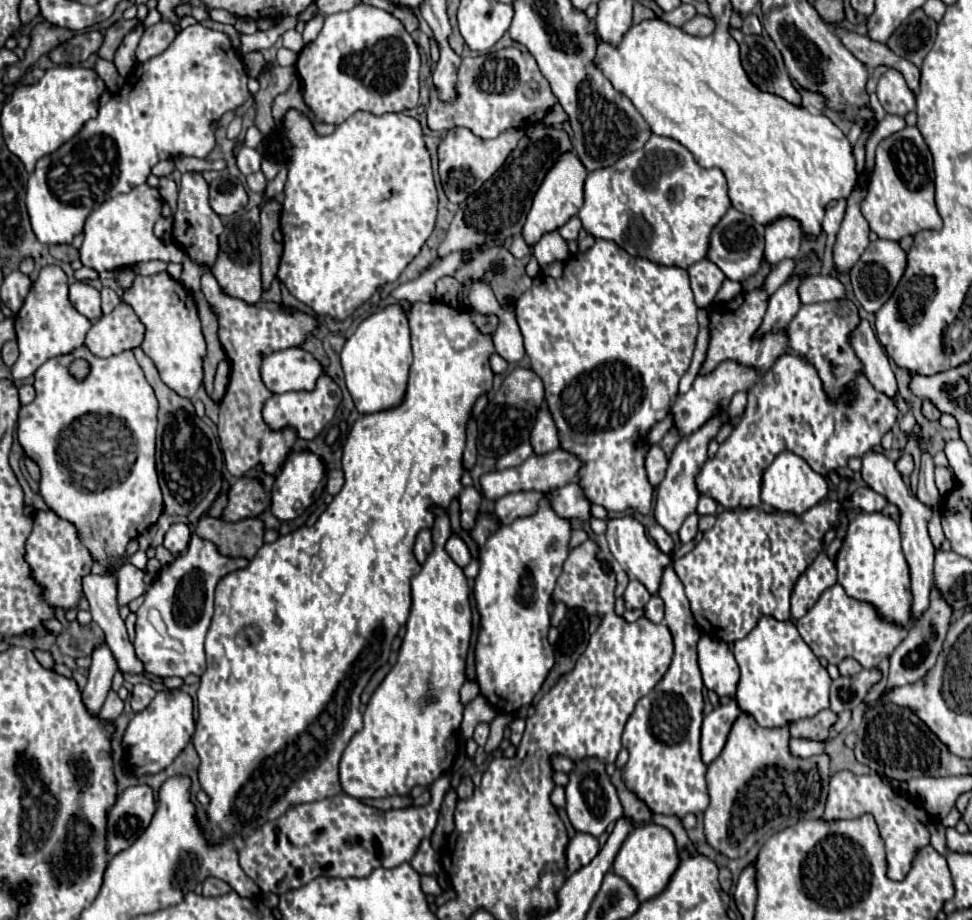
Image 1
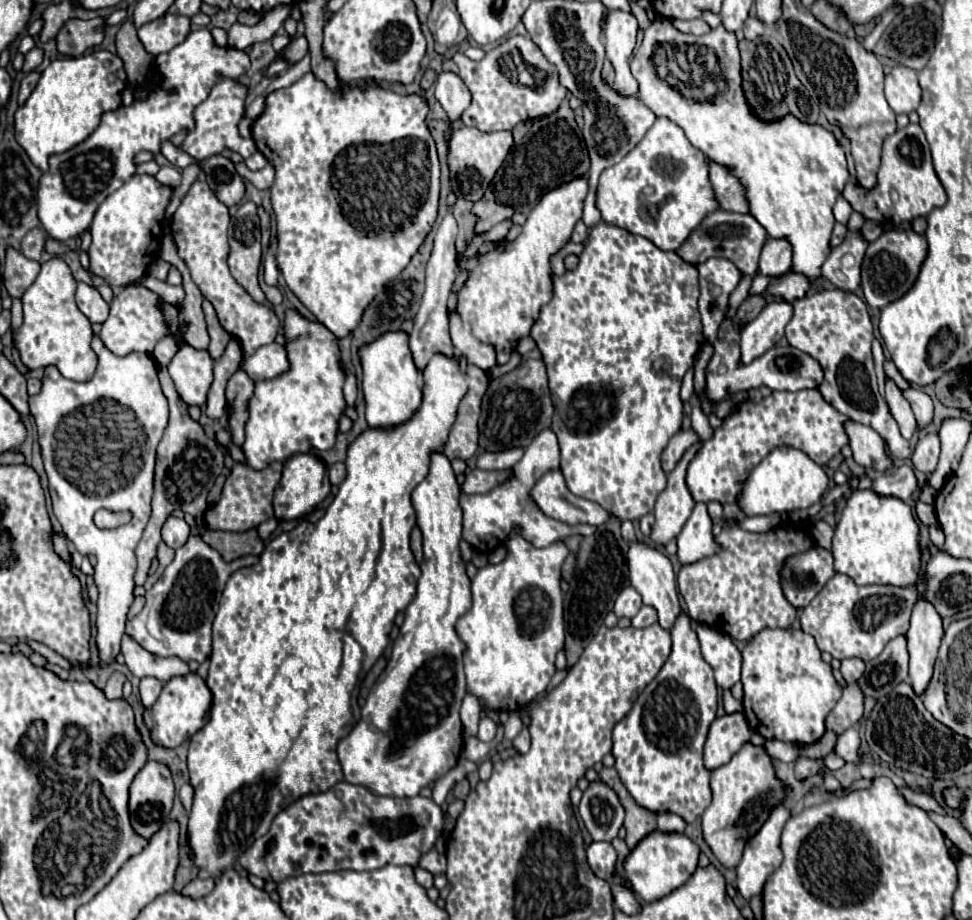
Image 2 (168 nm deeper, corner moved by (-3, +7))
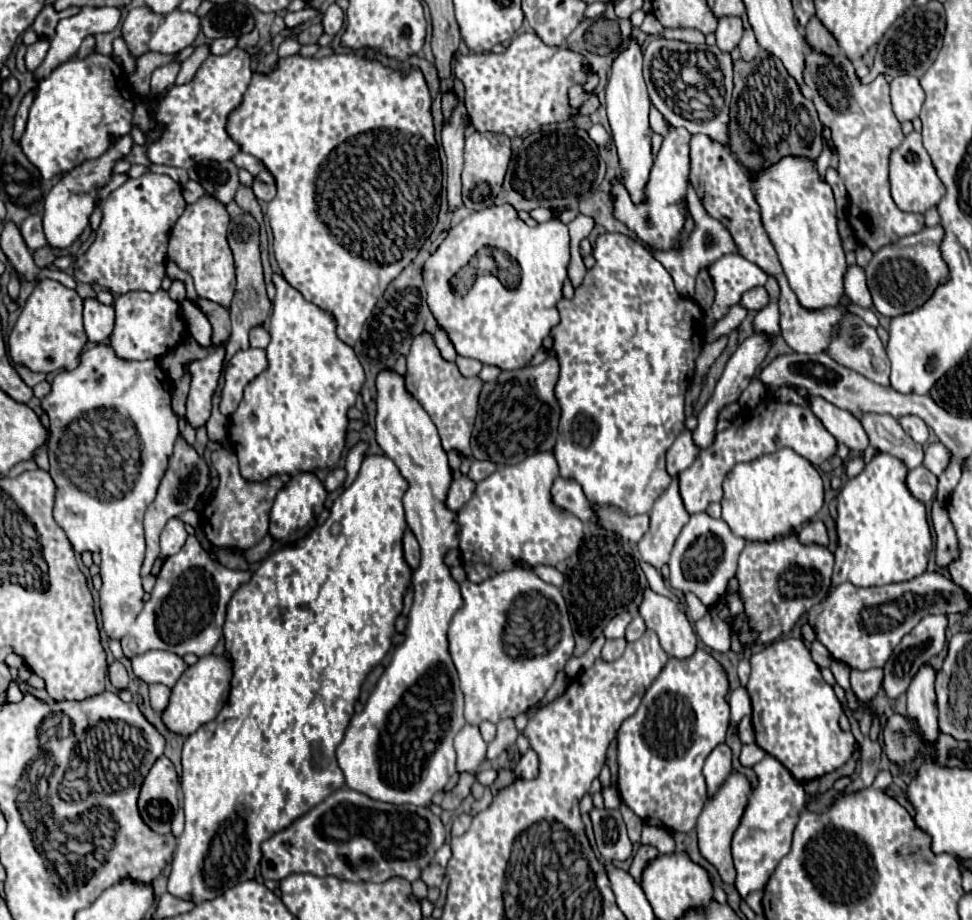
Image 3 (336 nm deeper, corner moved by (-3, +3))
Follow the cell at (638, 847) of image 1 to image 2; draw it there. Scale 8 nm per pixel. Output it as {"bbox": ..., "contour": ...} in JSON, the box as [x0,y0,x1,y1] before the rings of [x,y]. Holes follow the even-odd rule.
{"bbox":[623,831,699,901],"contour":[[[653,831],[645,835],[635,849],[625,857],[623,867],[625,867],[625,877],[629,879],[633,891],[645,901],[657,901],[671,893],[673,889],[681,887],[691,873],[697,867],[697,857],[699,857],[699,847],[683,833],[663,833],[663,831]]]}

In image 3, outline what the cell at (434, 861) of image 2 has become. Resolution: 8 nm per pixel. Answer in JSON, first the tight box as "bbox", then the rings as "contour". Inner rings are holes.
{"bbox":[421,863,445,887],"contour":[[[431,863],[427,869],[421,871],[421,879],[425,881],[427,887],[439,887],[443,877],[445,877],[445,869],[439,867],[437,863]]]}

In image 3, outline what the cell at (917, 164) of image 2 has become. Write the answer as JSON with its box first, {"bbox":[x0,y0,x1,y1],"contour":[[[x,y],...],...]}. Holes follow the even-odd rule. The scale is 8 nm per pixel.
{"bbox":[889,131,945,213],"contour":[[[917,131],[909,133],[905,137],[905,141],[891,153],[889,177],[891,177],[893,201],[897,203],[897,207],[901,211],[925,213],[929,207],[935,207],[939,203],[939,199],[945,195],[945,187],[943,187],[941,179],[937,177],[933,161],[921,143],[921,133],[917,133]]]}

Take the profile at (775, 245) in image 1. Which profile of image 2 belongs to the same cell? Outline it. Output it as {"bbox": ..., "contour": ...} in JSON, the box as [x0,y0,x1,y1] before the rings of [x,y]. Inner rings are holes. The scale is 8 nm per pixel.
{"bbox":[759,237,793,275],"contour":[[[769,237],[761,251],[759,273],[763,275],[783,275],[791,267],[793,249],[787,239],[773,239]]]}

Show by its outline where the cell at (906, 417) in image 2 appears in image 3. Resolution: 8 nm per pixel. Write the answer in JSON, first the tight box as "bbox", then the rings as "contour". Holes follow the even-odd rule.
{"bbox":[901,417,929,445],"contour":[[[901,417],[901,427],[913,437],[913,441],[917,441],[919,445],[925,445],[929,439],[929,427],[925,425],[925,421],[921,421],[919,417]]]}

